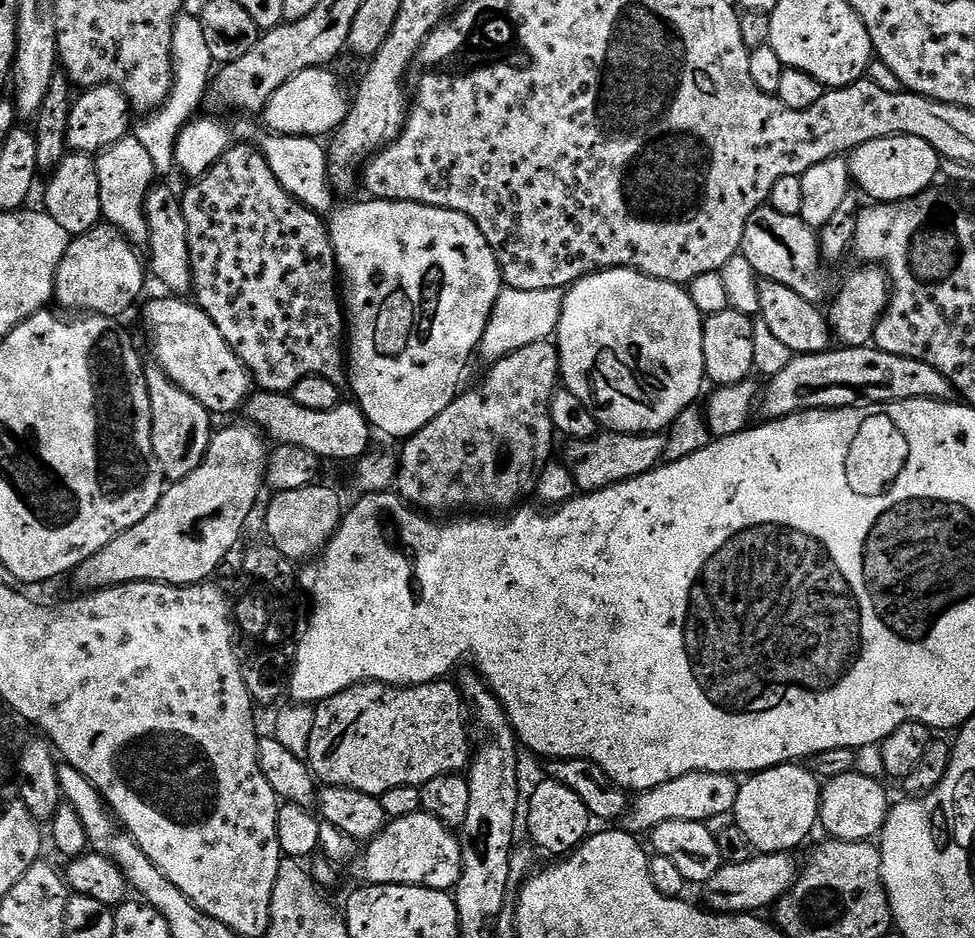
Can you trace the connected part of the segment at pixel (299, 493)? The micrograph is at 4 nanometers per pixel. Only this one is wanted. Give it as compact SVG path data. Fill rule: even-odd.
M317 482L302 490L286 490L271 497L273 500L269 502L268 513L264 516L264 524L268 527L267 539L287 560L311 561L317 554L323 553L336 533L342 519L342 507L335 490L323 488L322 484Z

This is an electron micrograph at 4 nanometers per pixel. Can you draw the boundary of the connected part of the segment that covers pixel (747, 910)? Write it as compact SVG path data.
M791 851L753 855L750 862L742 862L738 866L724 864L714 878L710 878L702 886L705 909L717 914L756 914L759 908L771 909L776 901L792 887L798 875L798 860Z

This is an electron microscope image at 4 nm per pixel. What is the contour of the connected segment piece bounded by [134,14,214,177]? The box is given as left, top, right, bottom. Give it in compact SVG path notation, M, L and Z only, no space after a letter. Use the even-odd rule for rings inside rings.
M187 14L181 15L174 26L172 39L172 92L168 100L158 111L151 113L135 129L134 135L142 142L142 147L150 154L157 173L161 177L168 176L176 168L176 143L182 130L191 124L196 111L201 111L204 98L208 94L210 77L214 72L214 63L210 49L206 44L205 31L197 17Z

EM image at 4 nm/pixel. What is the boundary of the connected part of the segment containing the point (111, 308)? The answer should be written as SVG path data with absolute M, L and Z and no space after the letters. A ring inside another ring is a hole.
M101 222L97 224L94 230L90 230L86 234L69 239L68 249L62 258L62 262L58 268L58 274L56 275L56 295L54 297L55 303L57 305L60 303L62 307L69 308L69 313L72 314L91 314L94 316L111 316L113 318L123 317L123 312L130 311L131 308L135 306L136 299L138 299L144 292L144 272L146 276L146 264L145 261L144 264L142 261L140 261L140 256L136 252L139 251L137 251L132 243L130 243L129 240L118 231L118 229L113 228L112 225L107 222Z

